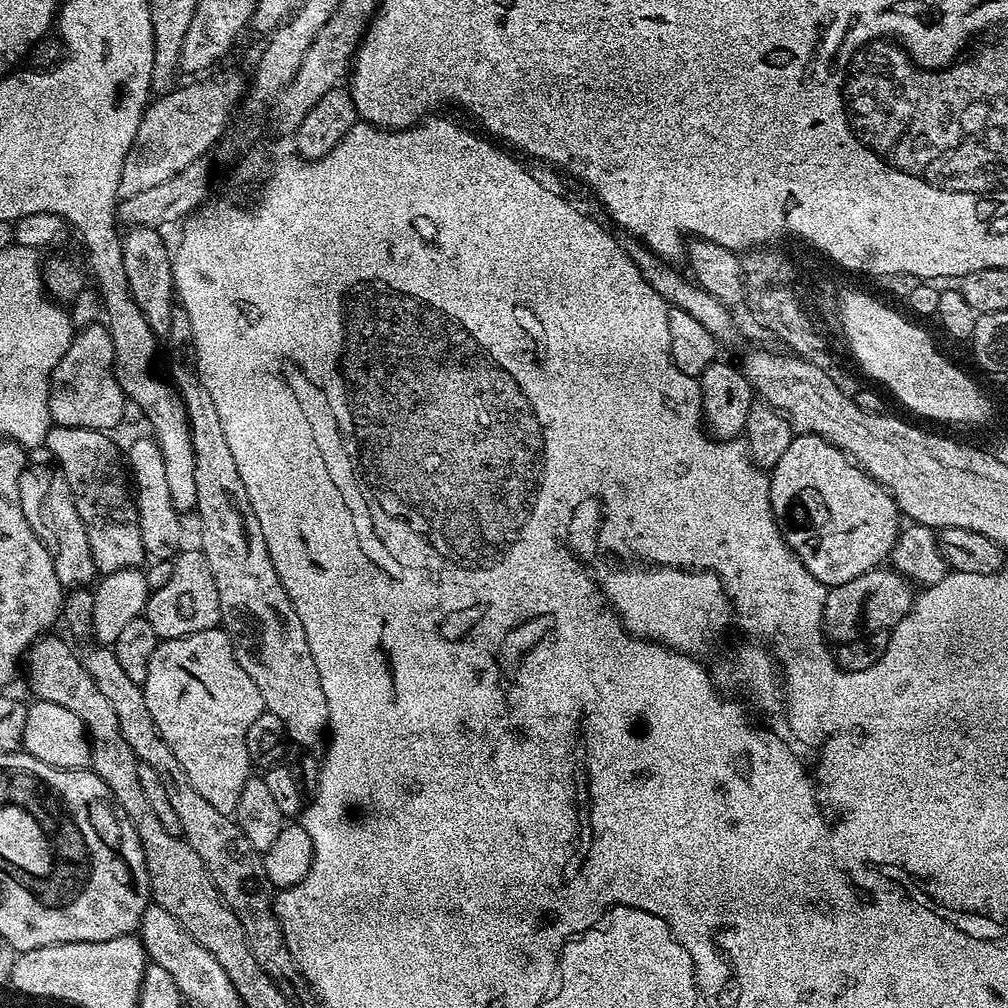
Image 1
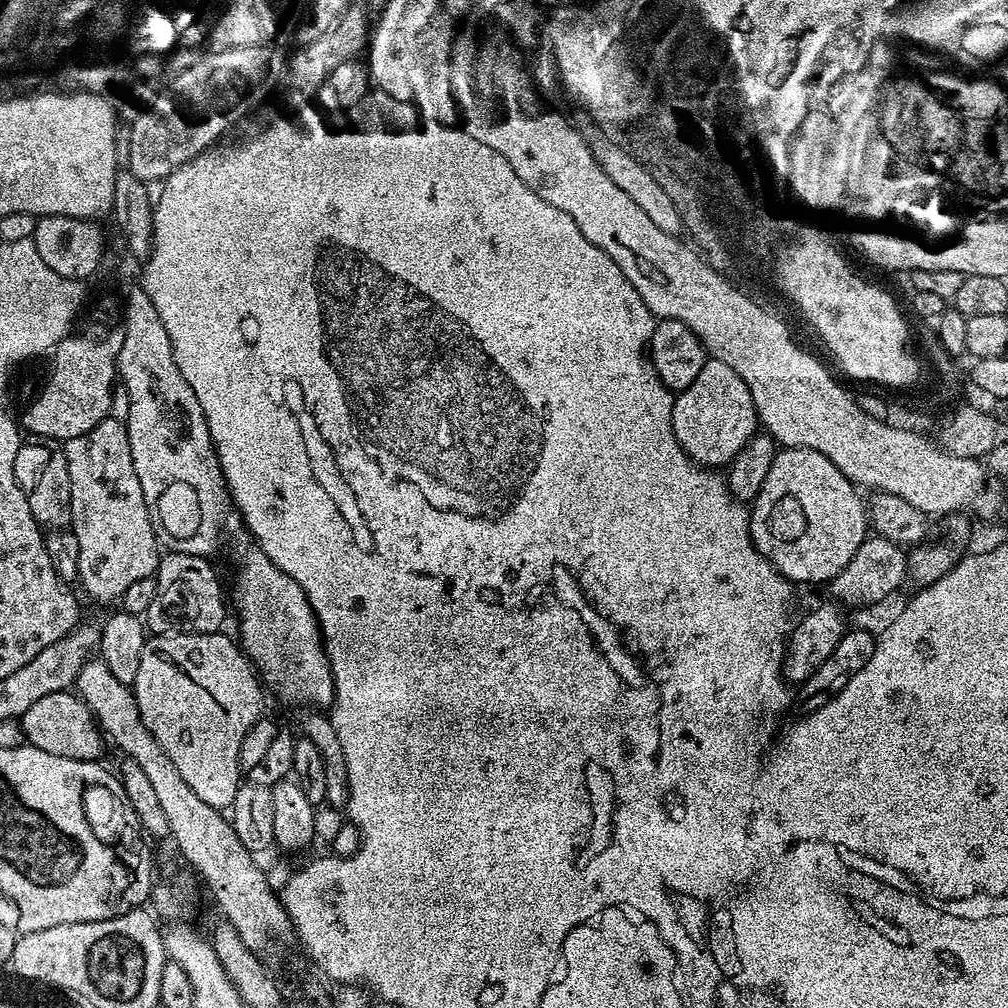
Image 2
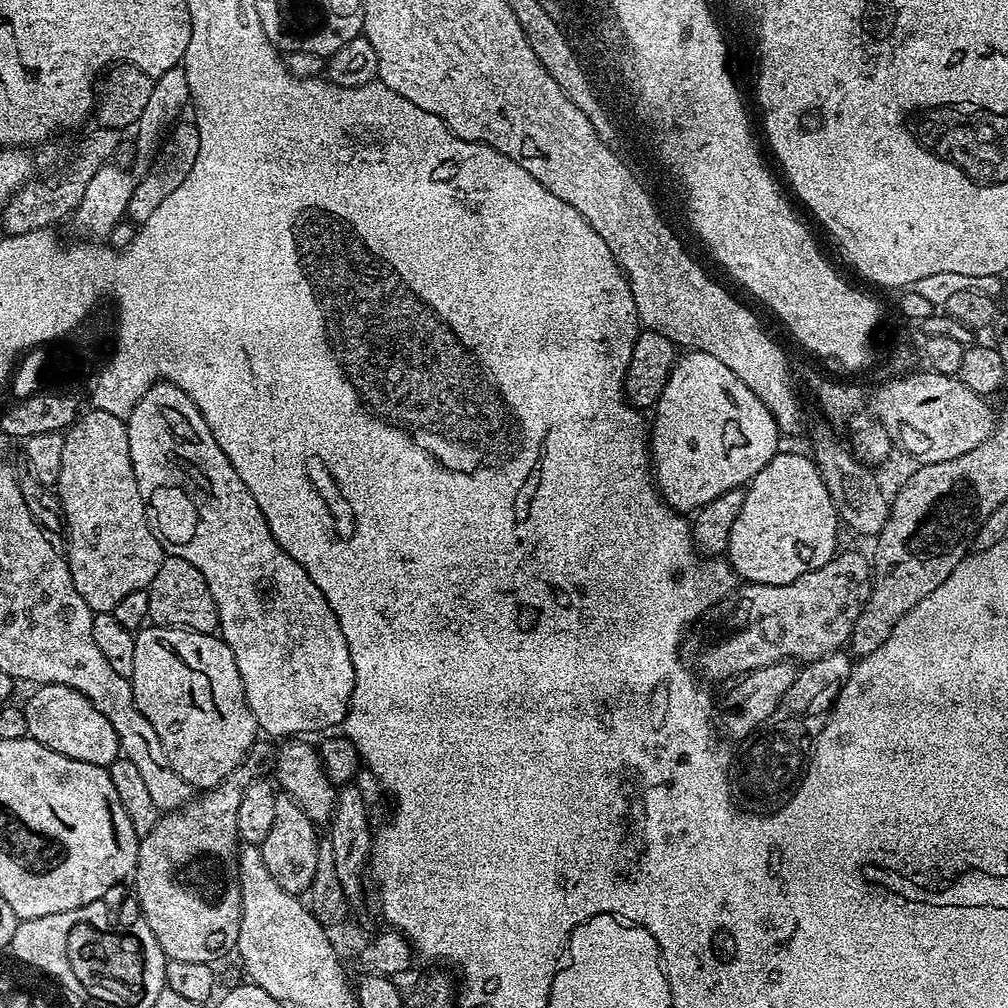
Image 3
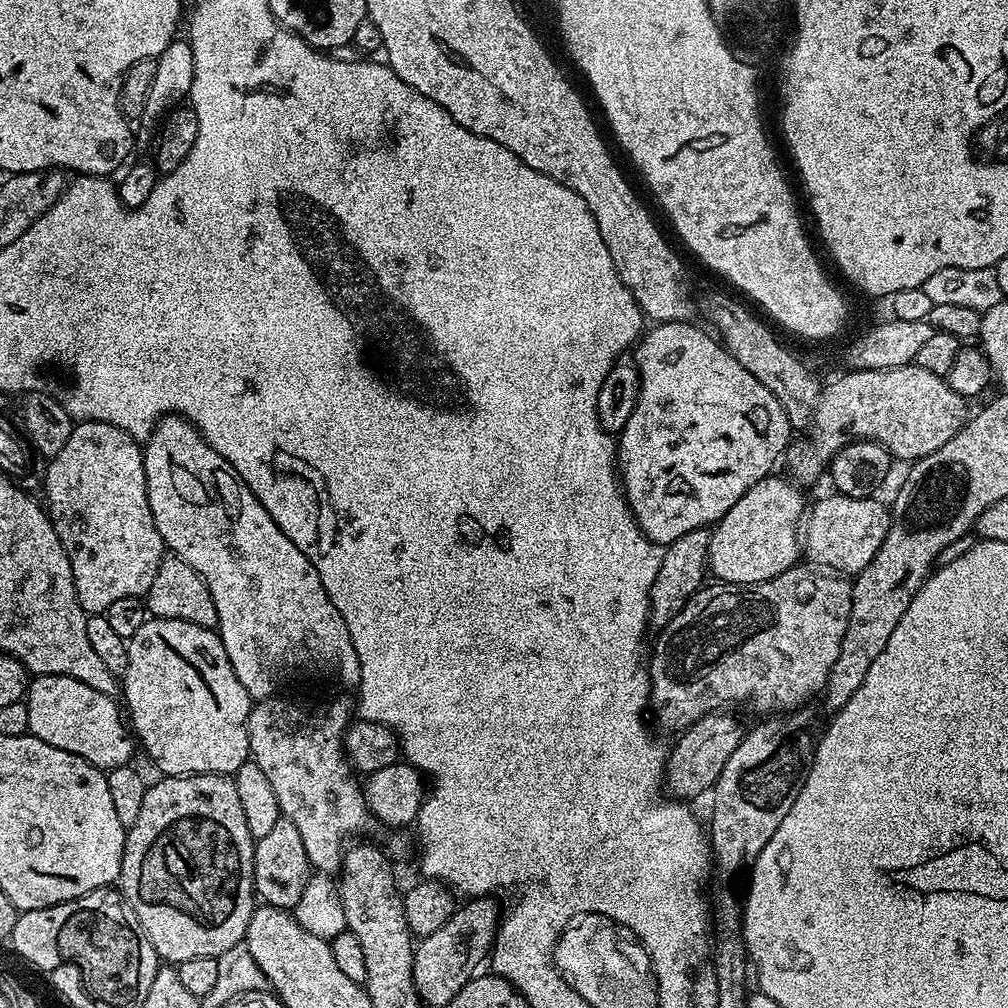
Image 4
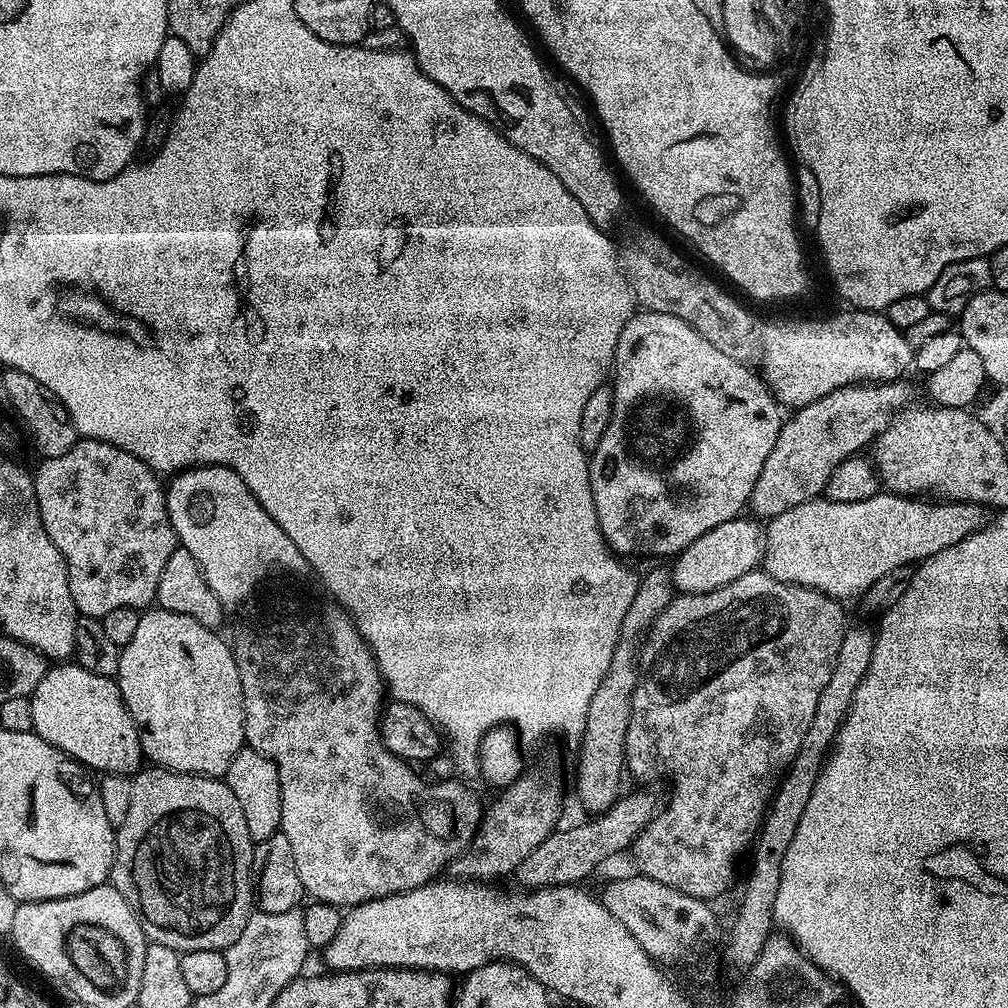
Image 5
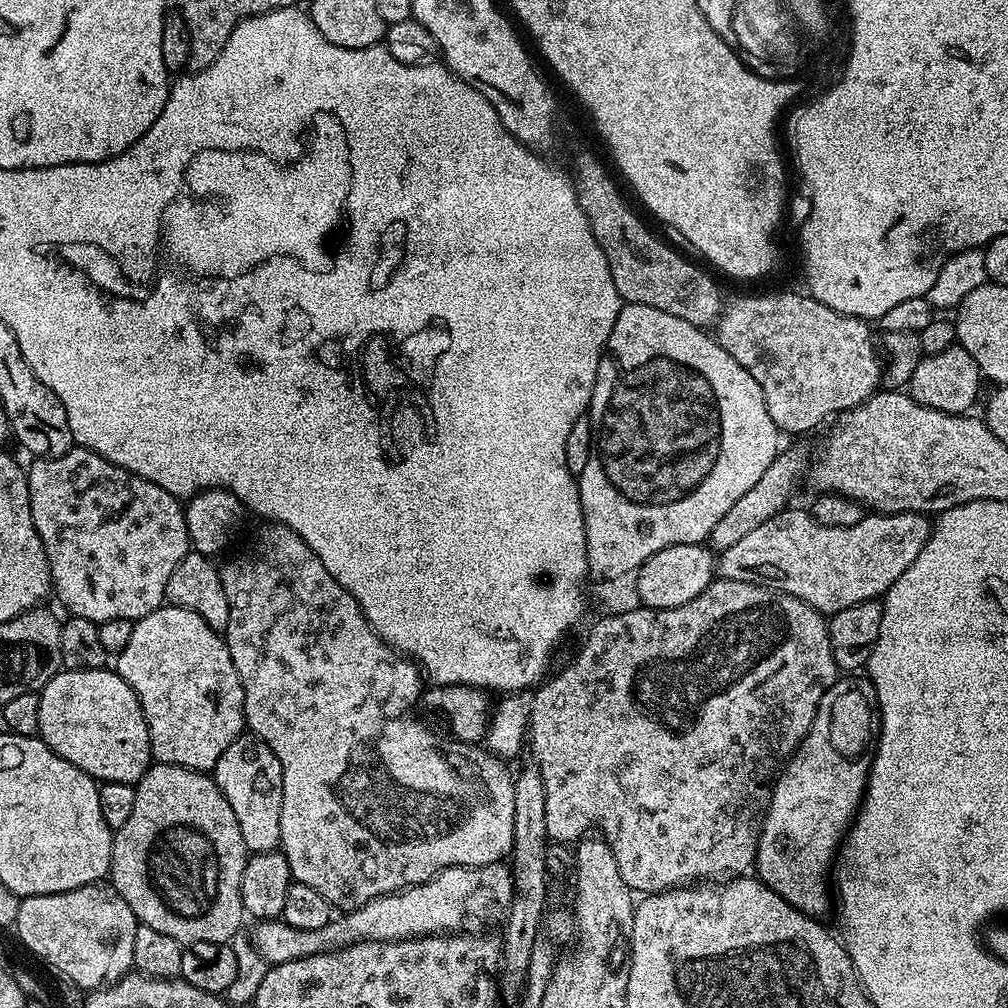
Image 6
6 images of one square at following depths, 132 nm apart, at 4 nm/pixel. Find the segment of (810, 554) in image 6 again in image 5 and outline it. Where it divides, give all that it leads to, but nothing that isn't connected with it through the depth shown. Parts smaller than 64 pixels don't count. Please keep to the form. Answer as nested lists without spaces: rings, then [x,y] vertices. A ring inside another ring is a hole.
[[[880,490],[875,496],[858,502],[830,501],[825,498],[808,500],[802,506],[794,506],[790,510],[786,510],[786,514],[778,514],[767,521],[768,528],[766,524],[762,532],[764,537],[762,568],[763,571],[769,572],[774,578],[778,578],[778,582],[797,584],[803,588],[813,588],[822,594],[826,594],[830,598],[847,602],[847,600],[854,599],[855,596],[856,599],[863,597],[864,593],[874,586],[874,582],[882,578],[888,571],[895,570],[900,566],[906,566],[907,564],[913,566],[919,565],[921,562],[929,560],[931,556],[937,556],[942,550],[946,550],[946,546],[954,546],[958,542],[962,542],[962,538],[966,538],[984,527],[986,523],[986,515],[984,516],[984,512],[985,509],[978,504],[970,504],[967,502],[921,502],[919,499],[898,496],[887,490]]]

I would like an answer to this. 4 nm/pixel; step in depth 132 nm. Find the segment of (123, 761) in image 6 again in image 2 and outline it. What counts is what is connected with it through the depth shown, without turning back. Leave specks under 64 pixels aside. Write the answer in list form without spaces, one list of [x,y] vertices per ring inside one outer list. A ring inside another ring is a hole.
[[[75,691],[46,694],[46,698],[34,702],[34,706],[30,706],[30,710],[26,710],[19,721],[25,741],[38,750],[46,750],[46,754],[58,754],[62,758],[75,760],[96,760],[99,757],[101,729],[92,711]]]

